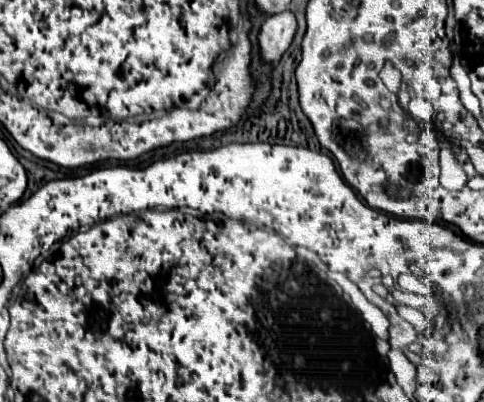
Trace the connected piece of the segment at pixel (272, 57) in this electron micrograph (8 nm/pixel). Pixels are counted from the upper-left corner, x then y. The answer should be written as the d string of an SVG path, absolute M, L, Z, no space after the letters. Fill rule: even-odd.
M287 9L279 15L267 17L259 29L257 41L259 41L259 53L265 63L277 63L281 55L287 51L287 47L293 41L297 29L295 15Z

